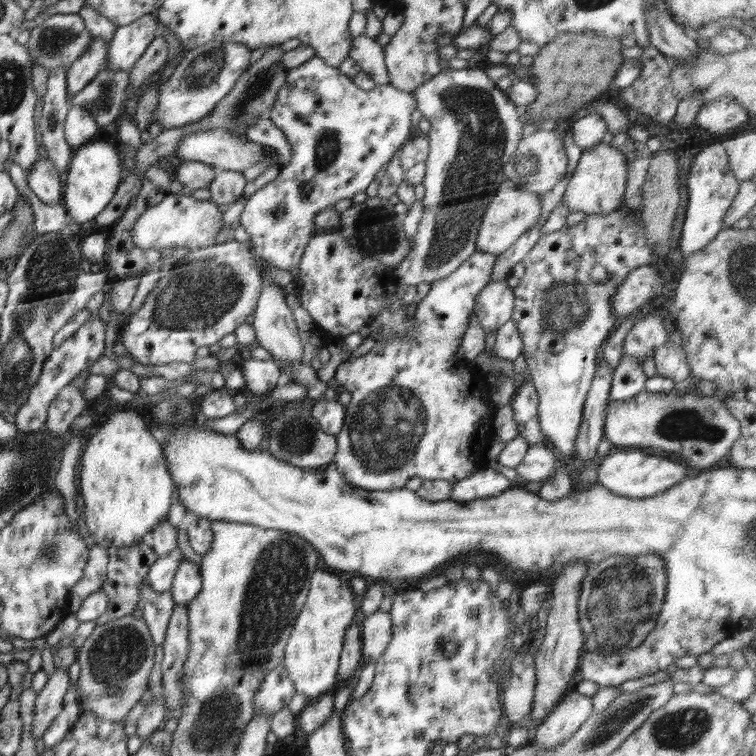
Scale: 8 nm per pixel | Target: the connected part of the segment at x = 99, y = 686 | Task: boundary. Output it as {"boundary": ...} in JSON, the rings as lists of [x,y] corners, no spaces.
{"boundary":[[[126,615],[96,625],[92,634],[78,651],[80,674],[77,680],[84,711],[114,723],[123,723],[128,712],[139,703],[149,689],[148,680],[154,668],[156,645],[143,617]]]}

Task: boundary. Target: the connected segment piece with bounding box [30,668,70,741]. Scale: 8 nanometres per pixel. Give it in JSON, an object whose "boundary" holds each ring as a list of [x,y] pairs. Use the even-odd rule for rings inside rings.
{"boundary":[[[56,668],[49,676],[44,688],[38,693],[36,705],[34,705],[34,719],[32,719],[32,740],[43,738],[44,732],[52,724],[52,720],[62,710],[66,691],[69,687],[68,670]]]}

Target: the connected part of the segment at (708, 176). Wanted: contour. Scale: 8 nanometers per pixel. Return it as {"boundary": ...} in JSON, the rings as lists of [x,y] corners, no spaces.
{"boundary":[[[716,142],[698,153],[691,164],[688,187],[688,206],[679,239],[679,249],[684,258],[702,250],[722,230],[722,221],[730,208],[741,182],[736,179],[728,160],[724,143]]]}

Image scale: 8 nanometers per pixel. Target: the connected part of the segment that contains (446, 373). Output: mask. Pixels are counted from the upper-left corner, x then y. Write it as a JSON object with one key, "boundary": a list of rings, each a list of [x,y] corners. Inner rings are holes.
{"boundary":[[[475,250],[455,272],[431,284],[430,292],[417,305],[405,338],[377,343],[368,354],[338,366],[332,377],[340,390],[350,392],[351,396],[345,406],[342,429],[336,435],[333,462],[346,482],[368,491],[385,491],[401,489],[414,476],[456,484],[488,468],[486,450],[495,436],[492,418],[496,407],[489,396],[492,388],[488,382],[478,384],[478,379],[474,379],[474,366],[458,351],[475,308],[476,296],[491,283],[496,258],[497,255]]]}

